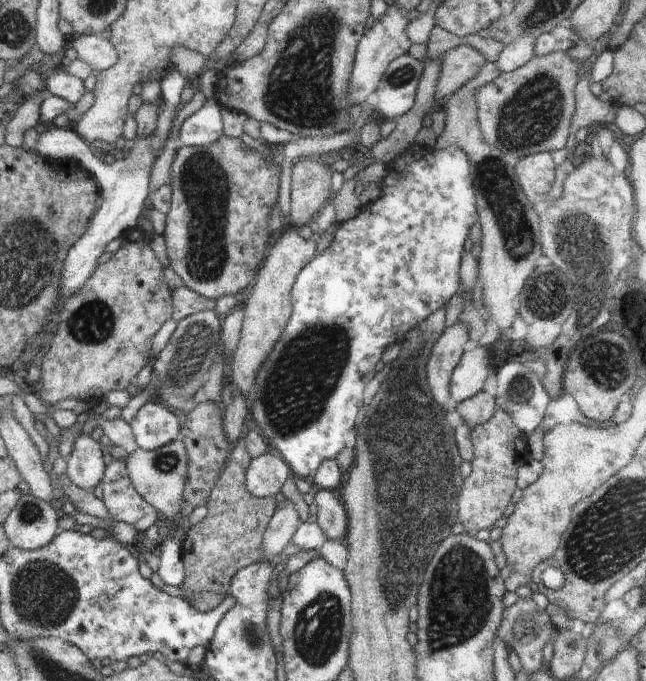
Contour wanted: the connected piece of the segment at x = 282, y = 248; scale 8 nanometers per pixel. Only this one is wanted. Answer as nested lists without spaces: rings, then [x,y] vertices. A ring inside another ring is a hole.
[[[290,225],[277,233],[266,248],[266,257],[257,269],[255,281],[241,303],[243,324],[236,352],[234,352],[234,357],[230,362],[232,365],[232,382],[240,389],[242,397],[245,399],[250,393],[250,388],[254,386],[256,372],[264,364],[264,360],[270,354],[270,350],[274,348],[274,344],[280,340],[280,334],[284,334],[284,326],[288,324],[288,318],[293,312],[290,290],[292,290],[300,270],[316,254],[316,245],[310,239],[304,240],[298,229]]]

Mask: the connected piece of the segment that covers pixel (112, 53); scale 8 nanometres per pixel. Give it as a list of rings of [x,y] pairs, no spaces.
[[[77,34],[72,41],[78,59],[86,62],[94,73],[107,70],[118,62],[118,54],[106,34]]]

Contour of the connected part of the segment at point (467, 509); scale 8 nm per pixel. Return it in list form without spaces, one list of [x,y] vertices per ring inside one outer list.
[[[497,408],[488,422],[472,428],[470,437],[474,452],[474,459],[471,461],[472,472],[464,478],[456,504],[457,521],[461,522],[469,536],[473,537],[480,530],[494,528],[517,489],[518,468],[533,459],[526,435],[518,430],[512,418],[500,408]]]

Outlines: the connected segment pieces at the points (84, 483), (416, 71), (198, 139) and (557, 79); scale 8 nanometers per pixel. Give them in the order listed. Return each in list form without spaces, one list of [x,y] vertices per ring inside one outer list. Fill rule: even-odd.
[[[90,429],[81,432],[67,460],[66,476],[75,486],[92,491],[103,480],[106,464],[99,443],[90,438]]]
[[[405,55],[396,58],[378,84],[375,114],[399,118],[414,107],[415,96],[424,72],[423,62]]]
[[[208,99],[200,110],[188,116],[180,126],[178,136],[183,147],[210,146],[223,136],[224,124],[220,112],[223,107]]]
[[[566,51],[550,52],[548,56],[535,54],[534,58],[521,68],[500,74],[493,82],[482,86],[476,92],[476,103],[478,123],[484,142],[516,160],[530,154],[550,153],[552,150],[565,148],[575,112],[575,87],[579,82],[580,64],[581,62],[571,58]]]

